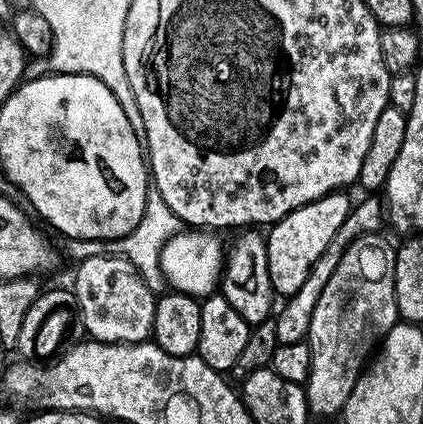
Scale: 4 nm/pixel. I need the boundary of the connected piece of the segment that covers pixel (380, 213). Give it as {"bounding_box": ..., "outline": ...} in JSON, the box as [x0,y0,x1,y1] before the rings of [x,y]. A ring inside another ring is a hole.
{"bounding_box":[275,193,386,343],"outline":[[[376,193],[369,194],[368,199],[361,203],[357,202],[350,209],[346,221],[338,225],[338,233],[334,233],[330,245],[322,249],[322,257],[314,261],[310,273],[306,276],[306,281],[298,289],[298,293],[287,296],[283,300],[284,308],[275,312],[277,341],[281,343],[303,343],[307,340],[310,329],[310,317],[314,317],[314,305],[318,305],[318,297],[322,297],[322,289],[326,289],[326,281],[330,281],[330,276],[334,274],[334,269],[338,269],[338,261],[342,261],[342,253],[351,245],[354,240],[363,235],[375,235],[383,232],[386,227],[386,208],[381,196]]]}

